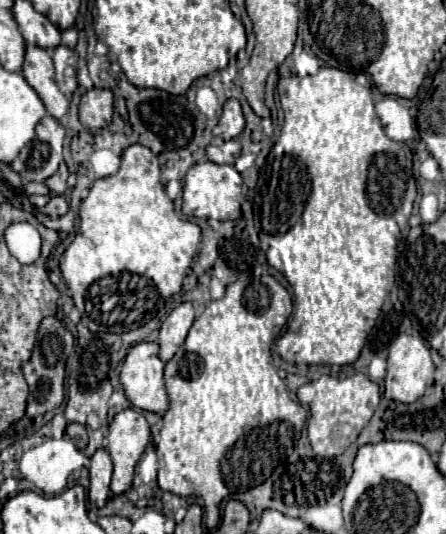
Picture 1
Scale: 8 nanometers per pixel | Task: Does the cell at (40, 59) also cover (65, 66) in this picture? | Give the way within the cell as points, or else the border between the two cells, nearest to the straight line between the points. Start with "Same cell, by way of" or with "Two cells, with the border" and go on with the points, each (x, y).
Two cells, with the border (51, 50), (56, 83), (59, 90), (69, 99)

